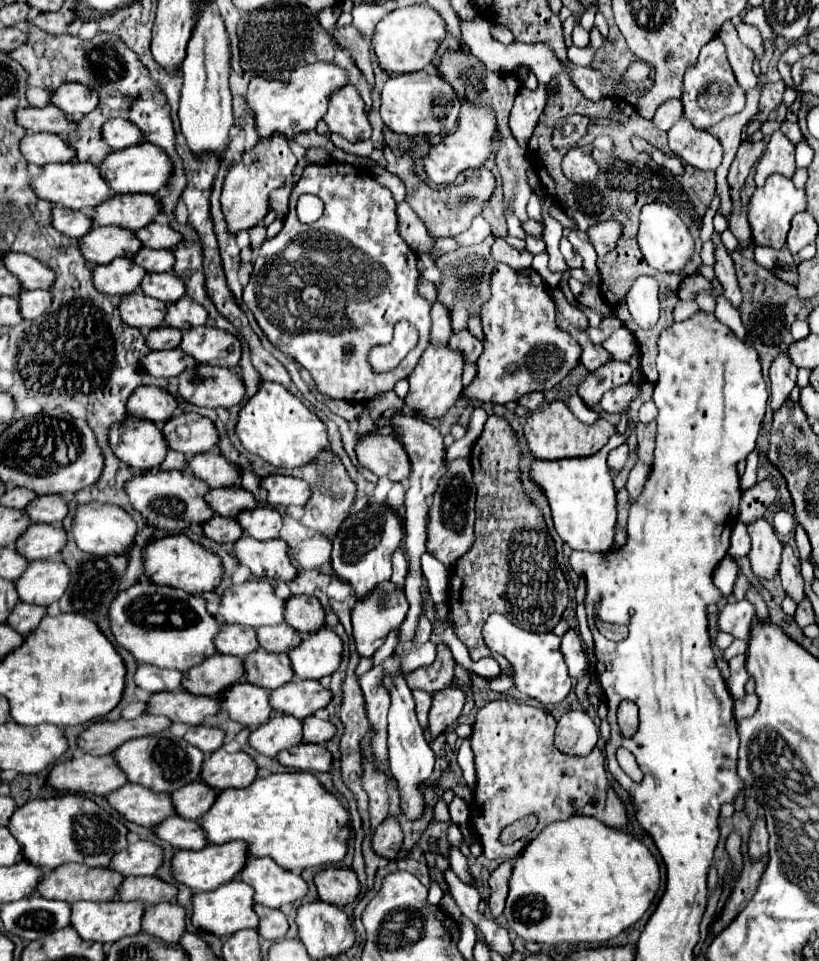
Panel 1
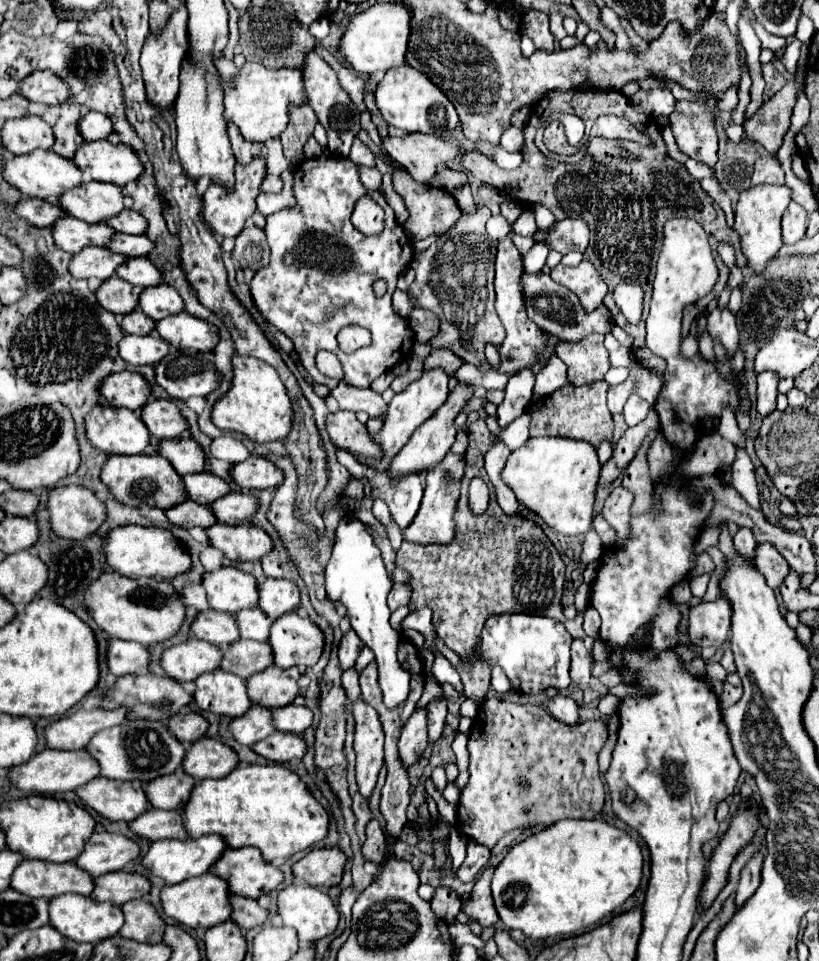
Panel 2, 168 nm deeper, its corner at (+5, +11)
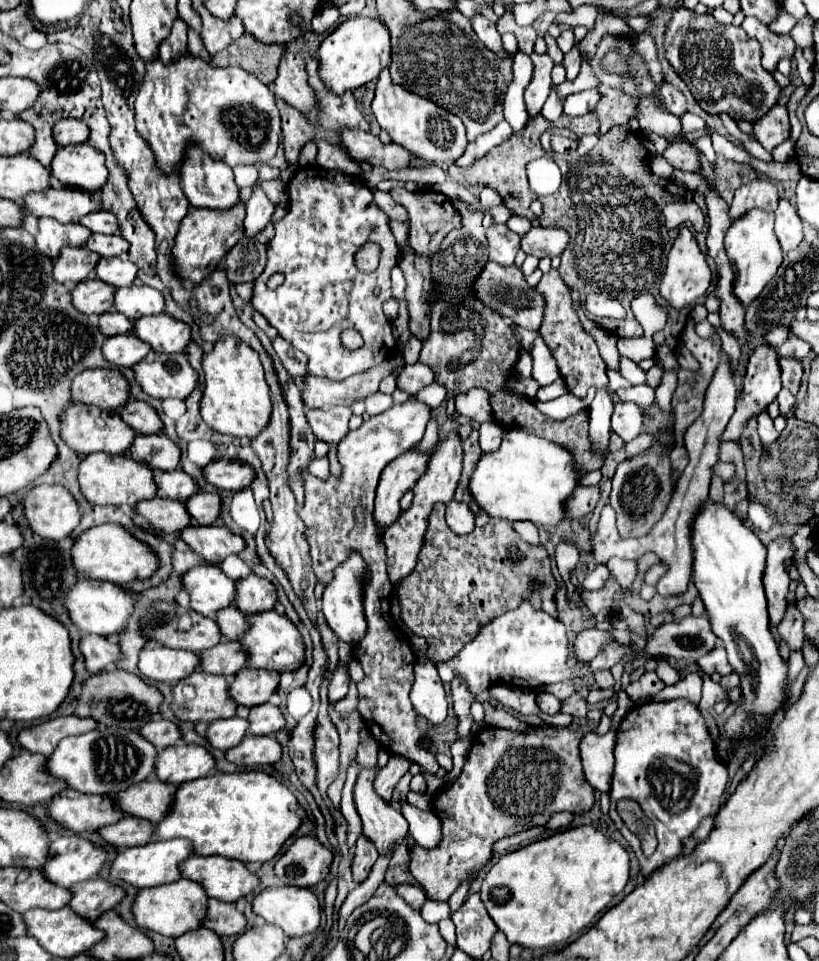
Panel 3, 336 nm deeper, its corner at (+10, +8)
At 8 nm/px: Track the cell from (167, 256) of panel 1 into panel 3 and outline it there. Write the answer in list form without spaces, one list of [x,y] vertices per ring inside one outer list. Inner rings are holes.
[[[95,233],[85,243],[87,249],[103,255],[103,257],[117,257],[129,251],[129,243],[121,235],[101,235]]]

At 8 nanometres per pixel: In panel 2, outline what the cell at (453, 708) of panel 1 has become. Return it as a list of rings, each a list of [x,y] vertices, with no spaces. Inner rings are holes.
[[[422,708],[422,710],[416,710],[402,728],[402,736],[398,742],[398,756],[404,768],[410,768],[412,764],[418,762],[418,758],[426,750],[426,740],[428,740],[426,712]]]

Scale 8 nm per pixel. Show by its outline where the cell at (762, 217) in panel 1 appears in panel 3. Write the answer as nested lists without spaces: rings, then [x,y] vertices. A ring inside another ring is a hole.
[[[751,209],[743,219],[735,219],[725,235],[725,249],[729,255],[729,261],[735,269],[735,285],[733,291],[745,305],[757,299],[757,295],[763,291],[763,287],[773,279],[781,265],[781,247],[773,233],[773,221],[775,215],[765,209]]]

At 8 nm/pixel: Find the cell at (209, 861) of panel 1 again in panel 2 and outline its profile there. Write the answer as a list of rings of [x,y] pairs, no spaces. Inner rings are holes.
[[[216,834],[202,836],[198,840],[194,840],[194,838],[188,838],[188,840],[158,840],[158,842],[150,844],[148,854],[142,858],[142,866],[148,868],[154,876],[162,878],[166,884],[178,884],[178,882],[184,882],[192,876],[200,876],[200,874],[208,872],[208,868],[220,858],[224,848],[226,848],[224,840]]]

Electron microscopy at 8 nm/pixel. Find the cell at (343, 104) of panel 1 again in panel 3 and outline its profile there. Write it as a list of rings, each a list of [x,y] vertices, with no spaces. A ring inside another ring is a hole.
[[[285,53],[279,63],[279,77],[273,83],[275,97],[283,99],[291,107],[303,111],[305,115],[317,113],[315,91],[309,85],[309,75],[305,71],[305,59],[301,53]]]

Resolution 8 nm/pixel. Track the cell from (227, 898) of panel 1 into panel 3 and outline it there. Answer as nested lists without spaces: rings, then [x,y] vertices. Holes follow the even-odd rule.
[[[179,879],[179,881],[167,883],[163,887],[141,889],[133,903],[133,915],[135,915],[137,927],[141,927],[141,929],[149,929],[149,931],[169,935],[169,937],[179,937],[179,935],[195,931],[203,925],[203,919],[207,917],[207,901],[209,901],[209,897],[207,897],[203,885],[193,883],[191,879]]]

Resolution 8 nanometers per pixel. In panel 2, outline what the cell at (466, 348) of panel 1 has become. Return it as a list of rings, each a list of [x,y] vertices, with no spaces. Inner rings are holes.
[[[432,350],[424,360],[424,368],[444,368],[448,374],[456,372],[464,362],[450,350]]]

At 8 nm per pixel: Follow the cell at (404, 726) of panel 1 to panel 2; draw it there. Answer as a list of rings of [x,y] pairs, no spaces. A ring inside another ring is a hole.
[[[340,524],[336,530],[336,544],[332,548],[332,556],[326,564],[326,592],[332,604],[340,604],[344,608],[344,614],[348,616],[352,630],[376,654],[380,672],[378,680],[384,694],[384,704],[388,708],[394,708],[408,698],[410,674],[400,666],[396,658],[400,634],[390,626],[392,612],[386,606],[386,596],[390,588],[392,582],[388,580],[380,550],[374,544],[368,530],[364,526]]]

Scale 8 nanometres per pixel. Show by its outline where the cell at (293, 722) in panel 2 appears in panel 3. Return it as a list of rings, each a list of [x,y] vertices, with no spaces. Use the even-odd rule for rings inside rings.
[[[263,703],[263,705],[251,707],[249,723],[251,723],[247,729],[249,735],[271,735],[281,727],[285,727],[285,717],[277,705]]]

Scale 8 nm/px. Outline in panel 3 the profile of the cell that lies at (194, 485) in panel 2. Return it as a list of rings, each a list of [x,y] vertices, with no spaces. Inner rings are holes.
[[[181,469],[175,471],[155,471],[155,483],[159,483],[159,497],[187,501],[195,493],[199,493],[199,485],[193,481],[191,475],[187,475]]]

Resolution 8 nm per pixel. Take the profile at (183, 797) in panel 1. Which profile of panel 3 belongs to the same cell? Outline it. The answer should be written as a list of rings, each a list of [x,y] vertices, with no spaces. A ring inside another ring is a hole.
[[[155,779],[155,781],[143,781],[131,785],[127,791],[119,793],[115,801],[119,799],[119,807],[129,815],[159,823],[169,813],[175,793],[177,793],[177,785]]]

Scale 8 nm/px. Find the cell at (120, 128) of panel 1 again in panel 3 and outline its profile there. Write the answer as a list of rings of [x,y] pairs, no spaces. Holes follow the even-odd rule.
[[[73,117],[63,119],[61,123],[55,125],[55,141],[59,145],[79,145],[89,139],[89,127]]]

